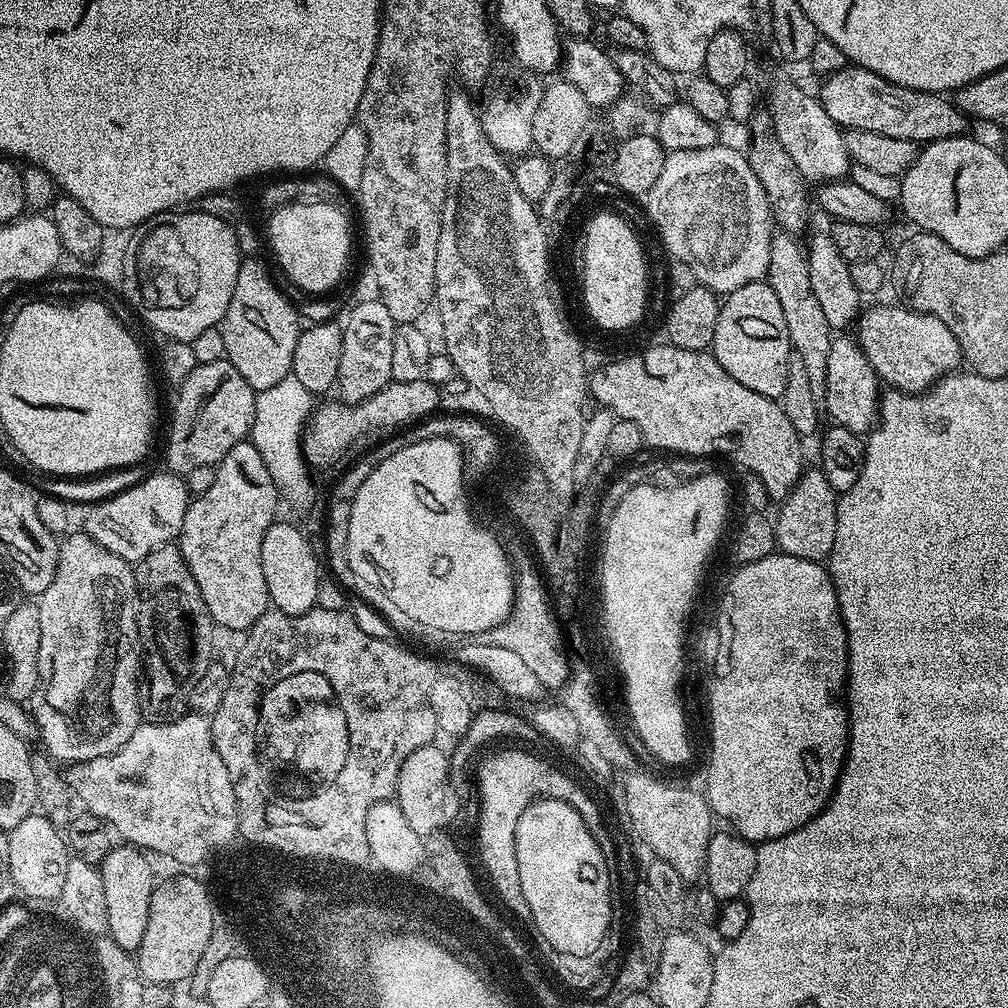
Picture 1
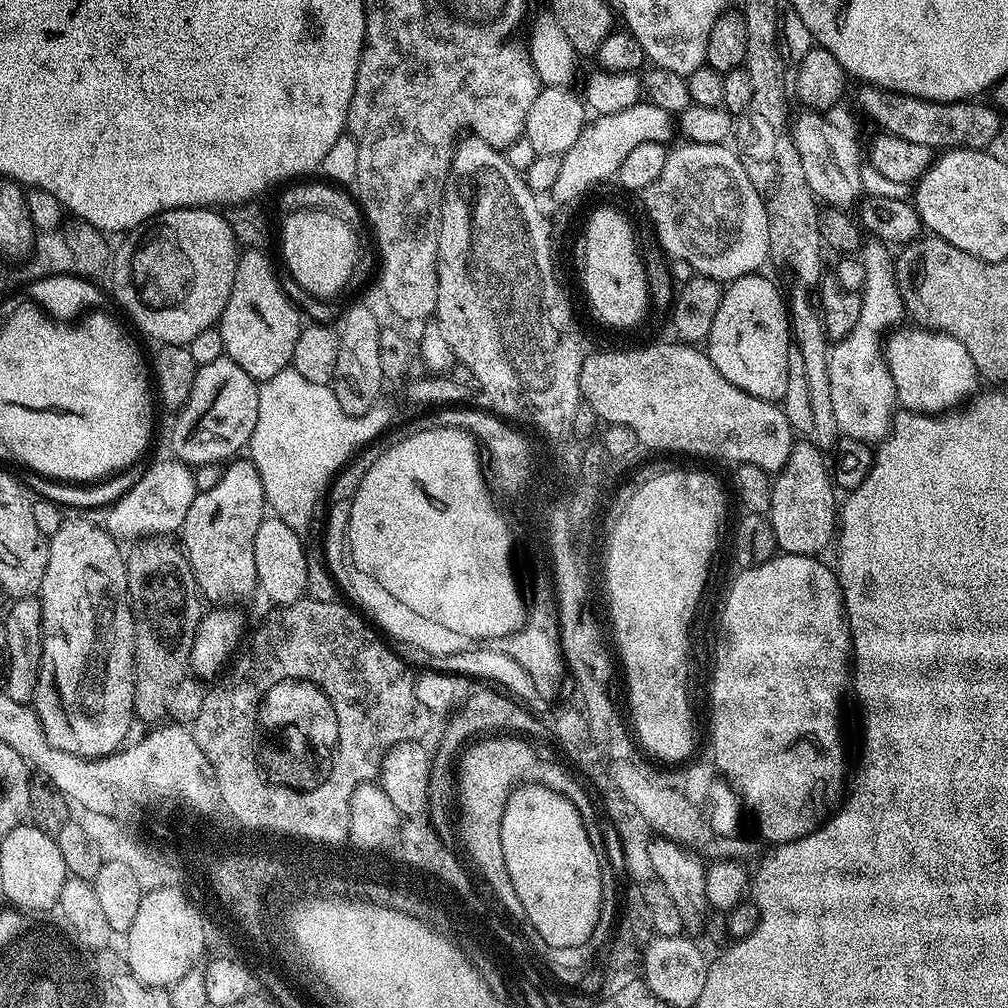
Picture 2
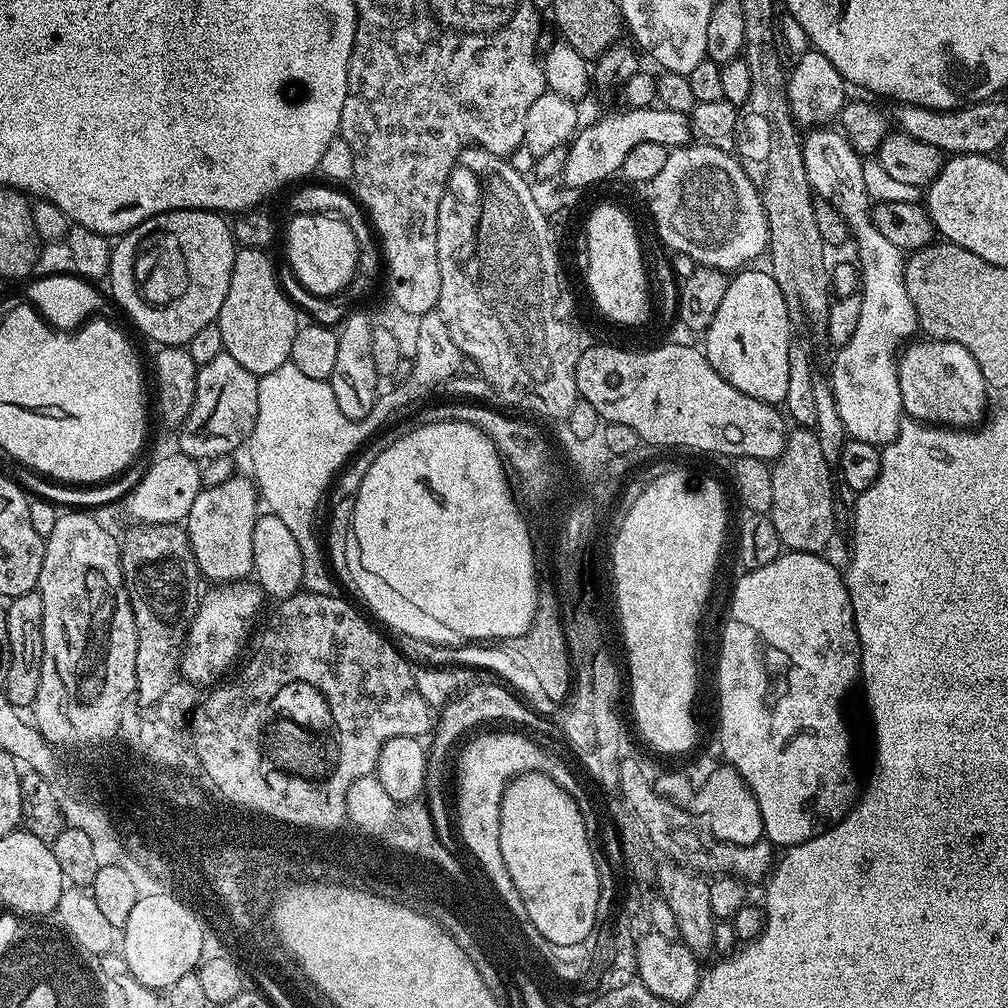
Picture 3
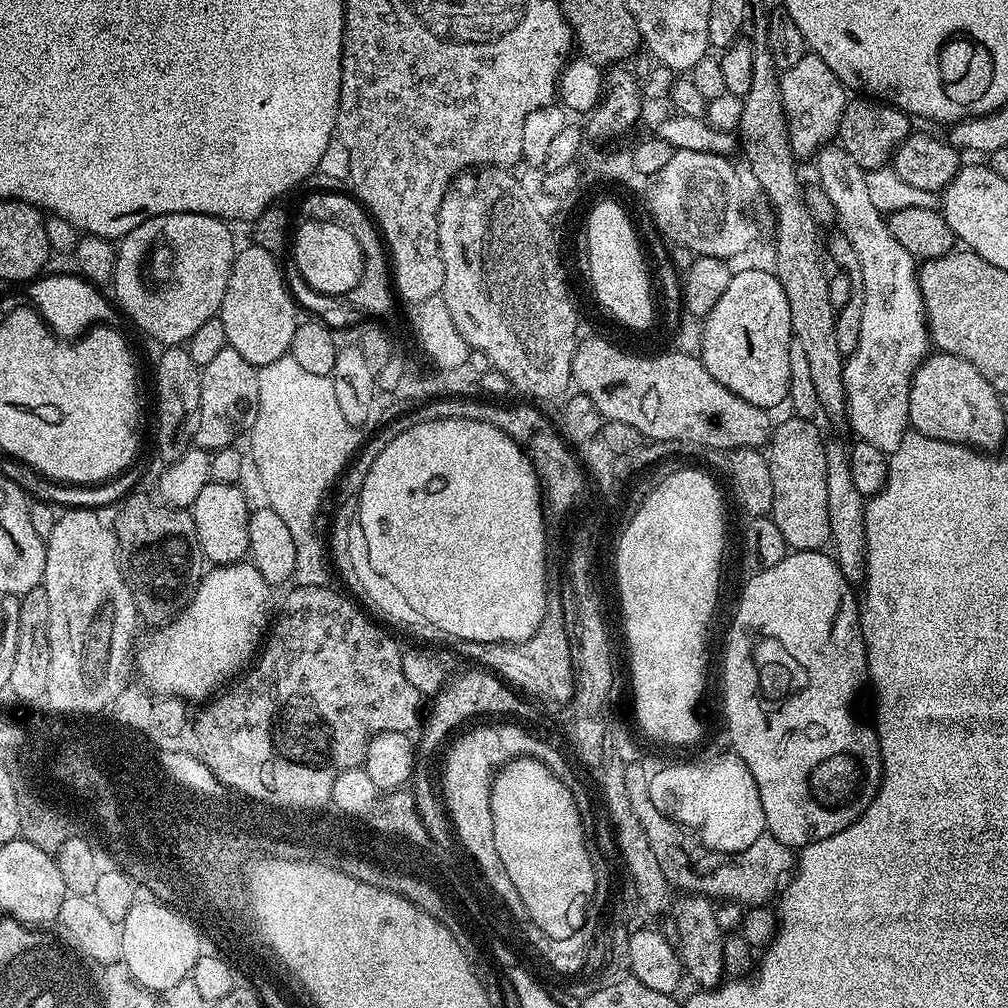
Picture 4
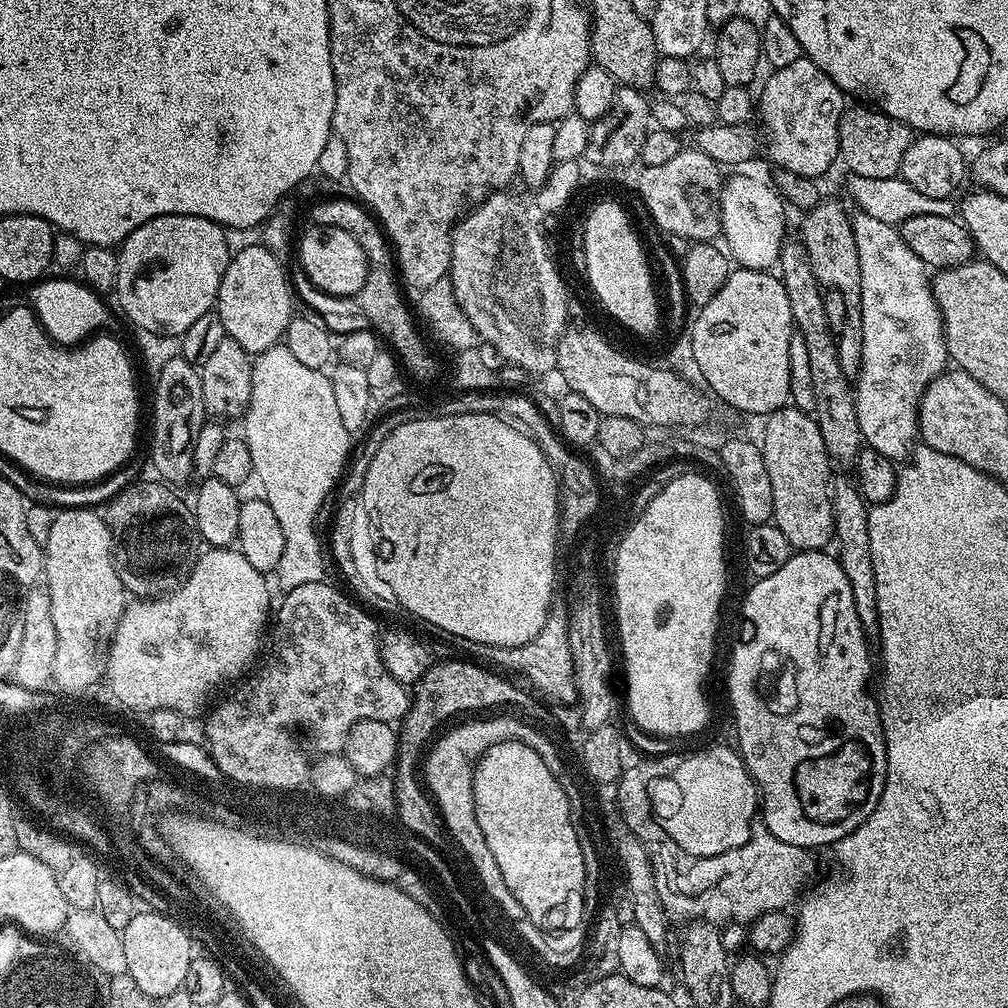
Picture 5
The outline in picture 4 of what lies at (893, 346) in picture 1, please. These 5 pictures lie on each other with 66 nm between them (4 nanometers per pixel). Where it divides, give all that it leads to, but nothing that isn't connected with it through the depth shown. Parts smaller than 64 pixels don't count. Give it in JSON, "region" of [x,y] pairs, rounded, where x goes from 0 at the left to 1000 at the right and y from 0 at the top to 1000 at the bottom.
{"region":[[[926,348],[917,354],[905,373],[903,395],[901,396],[901,419],[906,429],[914,429],[919,435],[931,435],[943,440],[959,440],[961,444],[988,440],[992,437],[992,405],[988,405],[985,397],[986,383],[966,367],[958,355],[950,355],[941,349]]]}

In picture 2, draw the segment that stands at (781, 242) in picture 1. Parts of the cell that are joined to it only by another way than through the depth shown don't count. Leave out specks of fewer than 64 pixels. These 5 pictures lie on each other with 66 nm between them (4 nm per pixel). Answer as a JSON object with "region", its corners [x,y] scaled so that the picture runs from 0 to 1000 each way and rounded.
{"region":[[[790,284],[790,287],[780,294],[782,303],[782,320],[784,322],[785,336],[796,350],[800,366],[800,380],[804,386],[804,404],[808,414],[808,427],[805,436],[811,444],[814,446],[828,445],[830,437],[833,436],[833,424],[831,415],[827,415],[827,403],[823,396],[823,359],[821,358],[821,346],[823,338],[817,326],[817,315],[813,312],[813,305],[802,295],[803,287],[798,284]]]}

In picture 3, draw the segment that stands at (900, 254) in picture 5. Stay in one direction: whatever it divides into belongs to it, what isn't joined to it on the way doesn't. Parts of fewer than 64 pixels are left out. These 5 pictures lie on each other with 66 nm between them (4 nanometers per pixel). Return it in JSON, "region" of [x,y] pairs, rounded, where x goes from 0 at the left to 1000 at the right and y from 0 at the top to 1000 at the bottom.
{"region":[[[817,125],[811,126],[803,135],[799,134],[796,139],[798,148],[798,164],[802,180],[806,186],[807,191],[813,197],[821,198],[833,209],[837,219],[841,221],[844,241],[849,241],[849,254],[853,268],[853,288],[852,294],[855,296],[855,313],[851,315],[851,324],[847,327],[847,332],[839,343],[828,346],[829,354],[825,357],[825,373],[823,380],[825,390],[831,399],[831,411],[835,414],[835,423],[838,430],[844,436],[851,438],[863,438],[870,442],[884,441],[889,436],[891,427],[897,413],[897,404],[895,403],[895,387],[891,379],[891,367],[889,358],[891,350],[910,332],[911,322],[909,320],[909,309],[903,300],[903,292],[899,292],[897,283],[897,259],[898,251],[894,250],[891,244],[886,244],[871,228],[865,219],[863,209],[863,195],[861,189],[857,187],[857,180],[846,178],[845,184],[829,183],[829,167],[825,164],[825,155],[820,151],[820,147],[826,147],[835,158],[846,158],[845,142],[842,141],[836,130],[820,131],[822,128]]]}

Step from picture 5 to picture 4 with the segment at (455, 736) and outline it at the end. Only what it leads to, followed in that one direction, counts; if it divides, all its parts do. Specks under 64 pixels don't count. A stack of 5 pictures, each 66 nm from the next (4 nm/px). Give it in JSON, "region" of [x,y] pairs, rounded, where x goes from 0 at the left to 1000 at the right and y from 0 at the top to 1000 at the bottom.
{"region":[[[479,718],[467,722],[460,724],[465,726],[457,725],[443,739],[440,748],[444,751],[444,761],[435,767],[435,782],[444,787],[444,797],[448,801],[446,808],[448,824],[456,822],[460,836],[464,837],[464,841],[467,841],[469,848],[479,858],[480,866],[483,866],[487,877],[491,878],[493,886],[497,886],[497,889],[507,897],[513,898],[515,893],[513,884],[510,883],[510,875],[506,875],[506,867],[502,867],[502,859],[498,859],[498,851],[494,851],[494,839],[490,839],[490,813],[486,808],[486,788],[488,787],[486,760],[511,746],[526,746],[528,749],[541,752],[548,762],[552,762],[552,766],[556,766],[556,770],[560,770],[560,774],[563,774],[563,778],[571,782],[570,790],[579,790],[579,786],[575,786],[575,778],[571,778],[571,774],[563,770],[568,759],[556,758],[556,751],[552,750],[551,746],[545,745],[540,738],[528,734],[528,731],[512,725],[512,722],[484,722]]]}

